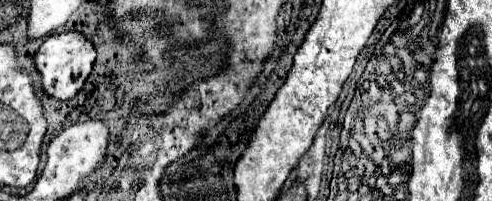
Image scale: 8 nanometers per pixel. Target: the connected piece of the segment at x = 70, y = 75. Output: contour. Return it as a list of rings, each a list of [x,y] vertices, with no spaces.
[[[79,33],[51,35],[47,41],[43,41],[39,51],[33,55],[33,63],[35,63],[35,67],[43,79],[43,91],[57,101],[73,99],[81,91],[87,75],[91,73],[95,55],[97,53],[91,45],[91,41]]]

